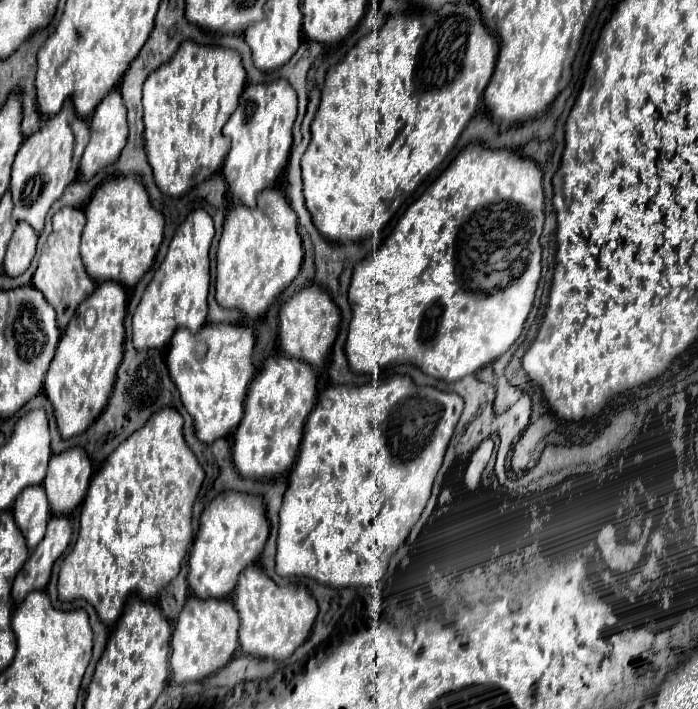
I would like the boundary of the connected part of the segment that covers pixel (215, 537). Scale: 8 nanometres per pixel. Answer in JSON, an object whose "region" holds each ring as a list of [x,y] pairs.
{"region":[[[224,492],[214,498],[200,518],[200,530],[188,560],[188,586],[192,594],[200,598],[226,598],[236,588],[238,574],[258,562],[268,536],[270,526],[260,496]]]}

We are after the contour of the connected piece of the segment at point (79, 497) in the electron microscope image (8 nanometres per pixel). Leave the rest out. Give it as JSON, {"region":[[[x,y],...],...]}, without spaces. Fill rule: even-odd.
{"region":[[[68,448],[52,456],[44,480],[54,516],[70,516],[84,500],[92,478],[92,464],[84,448]]]}

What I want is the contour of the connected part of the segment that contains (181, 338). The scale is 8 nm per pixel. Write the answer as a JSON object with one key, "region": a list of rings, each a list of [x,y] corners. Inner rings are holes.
{"region":[[[208,324],[196,334],[186,328],[178,328],[172,336],[166,352],[166,364],[182,396],[184,408],[194,418],[196,436],[204,444],[212,444],[218,438],[230,436],[238,428],[244,416],[244,396],[254,376],[252,348],[254,332],[252,328],[240,324]],[[198,342],[206,344],[202,358],[194,354]]]}

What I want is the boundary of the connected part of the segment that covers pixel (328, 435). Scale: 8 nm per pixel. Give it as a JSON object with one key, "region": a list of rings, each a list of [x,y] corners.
{"region":[[[395,375],[386,381],[376,384],[372,382],[362,386],[332,386],[328,390],[320,392],[316,406],[306,420],[300,456],[298,456],[296,466],[290,472],[288,490],[284,494],[284,504],[280,508],[280,530],[278,530],[280,538],[278,538],[278,554],[276,554],[276,572],[280,576],[306,576],[306,578],[312,578],[320,584],[332,586],[332,588],[378,584],[388,568],[390,556],[402,546],[402,542],[408,538],[412,526],[418,522],[420,514],[426,508],[434,478],[442,466],[446,446],[454,434],[454,428],[456,428],[456,422],[462,414],[462,408],[464,408],[464,400],[458,394],[442,392],[434,386],[416,386],[408,376]]]}

